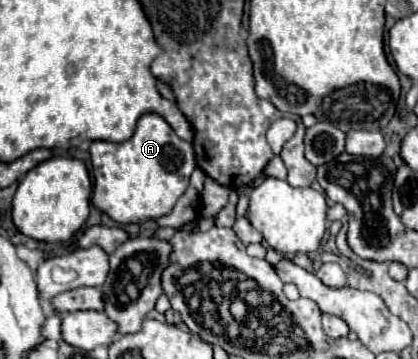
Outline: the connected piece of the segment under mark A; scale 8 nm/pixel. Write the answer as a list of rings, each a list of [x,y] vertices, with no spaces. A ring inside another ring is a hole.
[[[145,113],[129,141],[93,141],[89,147],[95,189],[93,205],[117,223],[139,223],[167,215],[189,185],[189,175],[197,167],[193,145],[179,139],[173,127],[157,113]]]

